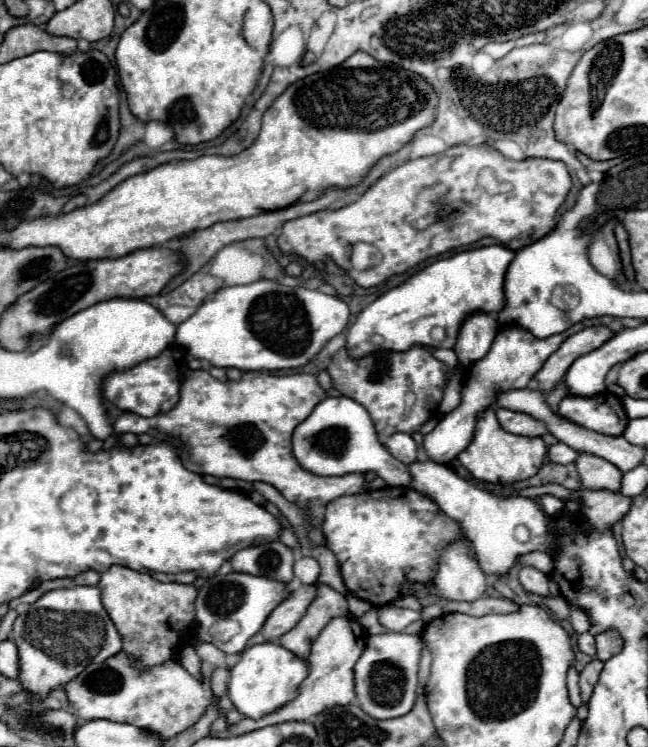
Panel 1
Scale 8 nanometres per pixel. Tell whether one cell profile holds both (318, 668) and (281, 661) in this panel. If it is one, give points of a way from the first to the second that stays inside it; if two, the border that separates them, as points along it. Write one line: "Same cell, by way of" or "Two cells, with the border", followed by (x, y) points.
Two cells, with the border (267, 714), (279, 711), (279, 708), (283, 708), (283, 706), (291, 703), (291, 700), (294, 700), (299, 695), (300, 685), (308, 676), (307, 661)

